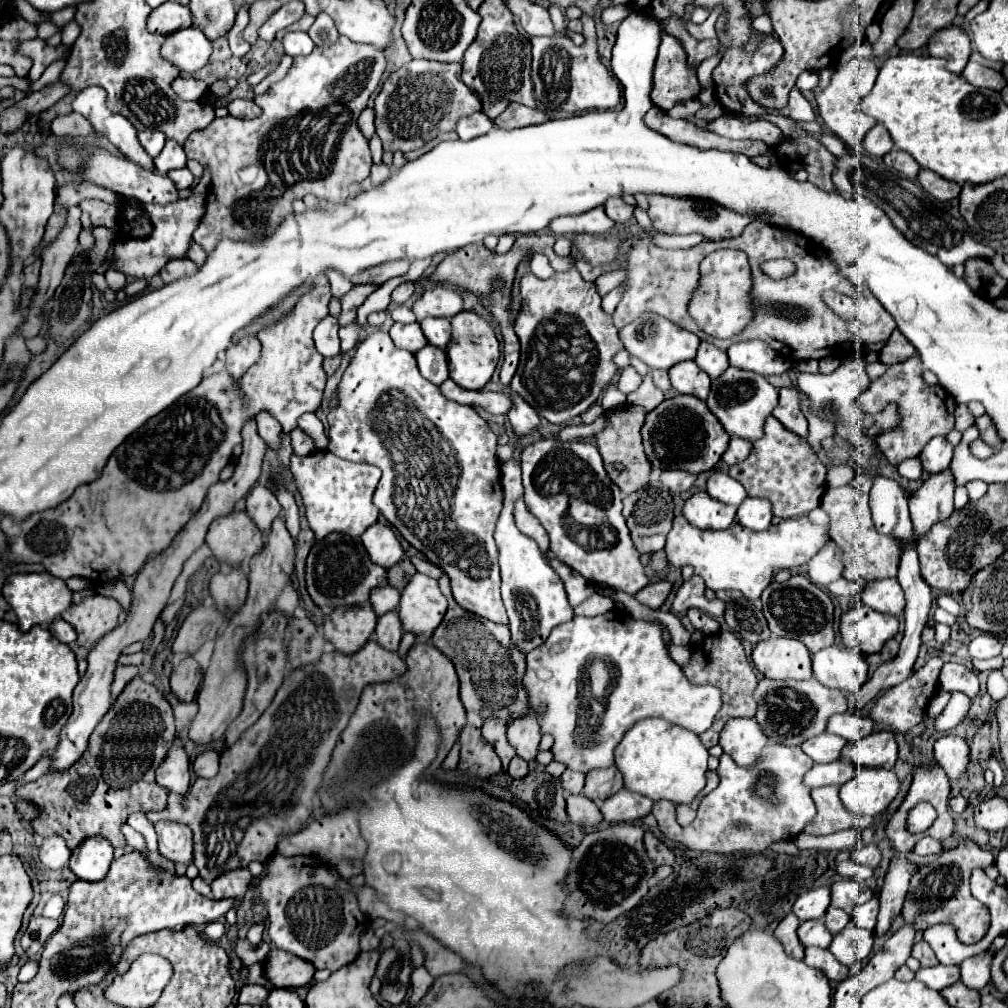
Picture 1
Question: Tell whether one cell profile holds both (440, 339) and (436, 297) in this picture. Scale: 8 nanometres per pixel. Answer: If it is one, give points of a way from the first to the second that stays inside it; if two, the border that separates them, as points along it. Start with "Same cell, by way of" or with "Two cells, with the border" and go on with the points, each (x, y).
Two cells, with the border (418, 321), (426, 319), (426, 317), (429, 316), (446, 318), (451, 320)

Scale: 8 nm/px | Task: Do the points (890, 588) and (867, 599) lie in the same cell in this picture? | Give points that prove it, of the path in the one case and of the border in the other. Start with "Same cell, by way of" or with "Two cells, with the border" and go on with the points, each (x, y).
Same cell, by way of (879, 592)

